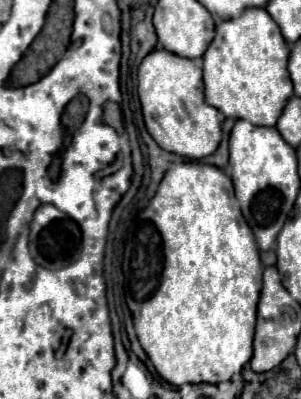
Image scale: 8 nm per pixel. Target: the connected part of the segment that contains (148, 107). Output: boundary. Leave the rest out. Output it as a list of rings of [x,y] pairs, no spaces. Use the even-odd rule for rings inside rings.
[[[158,43],[138,67],[138,97],[146,129],[162,149],[186,159],[202,159],[216,151],[222,137],[222,113],[204,101],[200,59],[174,55]]]

